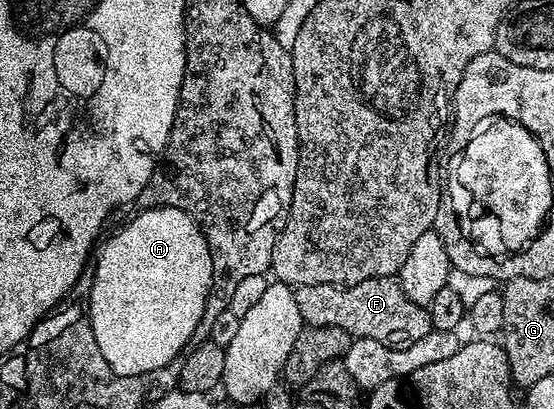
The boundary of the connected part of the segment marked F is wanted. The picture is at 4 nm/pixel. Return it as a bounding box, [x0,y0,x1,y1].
[294,276,432,346]

